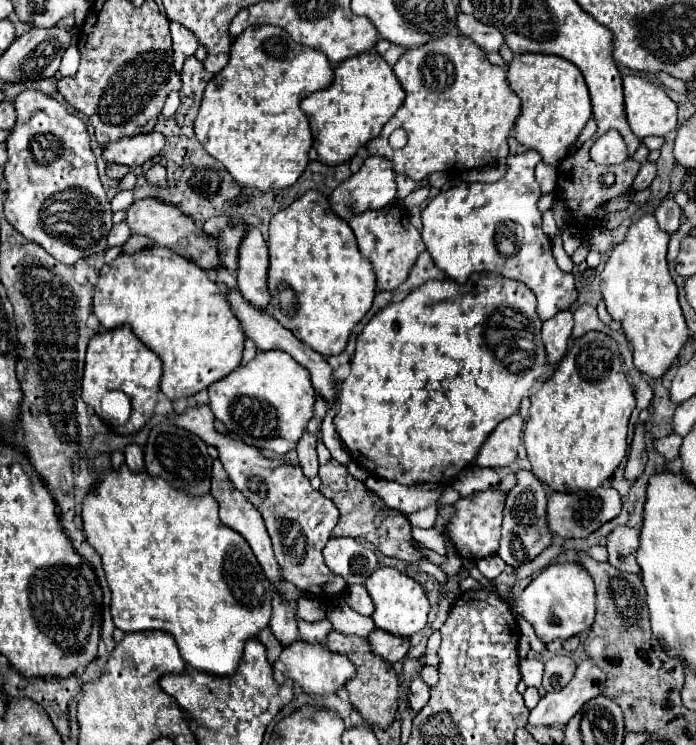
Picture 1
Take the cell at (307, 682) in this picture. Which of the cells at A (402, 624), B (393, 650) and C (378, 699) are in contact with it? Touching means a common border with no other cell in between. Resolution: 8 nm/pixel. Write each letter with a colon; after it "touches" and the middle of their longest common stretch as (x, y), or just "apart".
A: apart
B: apart
C: touches (347, 658)

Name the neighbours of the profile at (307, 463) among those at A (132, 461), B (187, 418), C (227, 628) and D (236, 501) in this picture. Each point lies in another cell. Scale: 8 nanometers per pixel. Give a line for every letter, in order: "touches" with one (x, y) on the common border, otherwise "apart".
A: apart
B: touches (303, 471)
C: apart
D: apart

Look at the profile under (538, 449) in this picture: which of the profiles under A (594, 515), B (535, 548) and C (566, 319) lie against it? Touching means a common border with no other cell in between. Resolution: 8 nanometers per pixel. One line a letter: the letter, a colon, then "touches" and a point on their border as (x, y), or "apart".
A: touches (578, 488)
B: touches (538, 477)
C: touches (566, 352)

